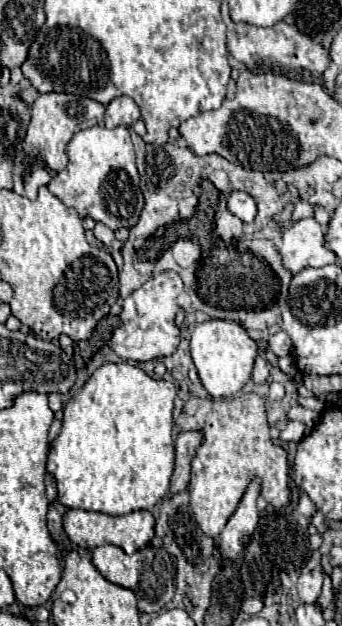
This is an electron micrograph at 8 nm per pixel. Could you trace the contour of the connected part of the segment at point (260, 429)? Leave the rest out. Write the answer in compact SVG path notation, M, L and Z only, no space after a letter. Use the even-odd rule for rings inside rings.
M240 393L232 399L212 401L192 397L184 403L182 415L176 421L180 431L202 429L204 443L192 461L190 505L200 529L218 537L230 515L236 511L250 481L260 481L260 495L276 509L288 505L288 457L280 445L274 445L268 433L264 399L256 393Z

